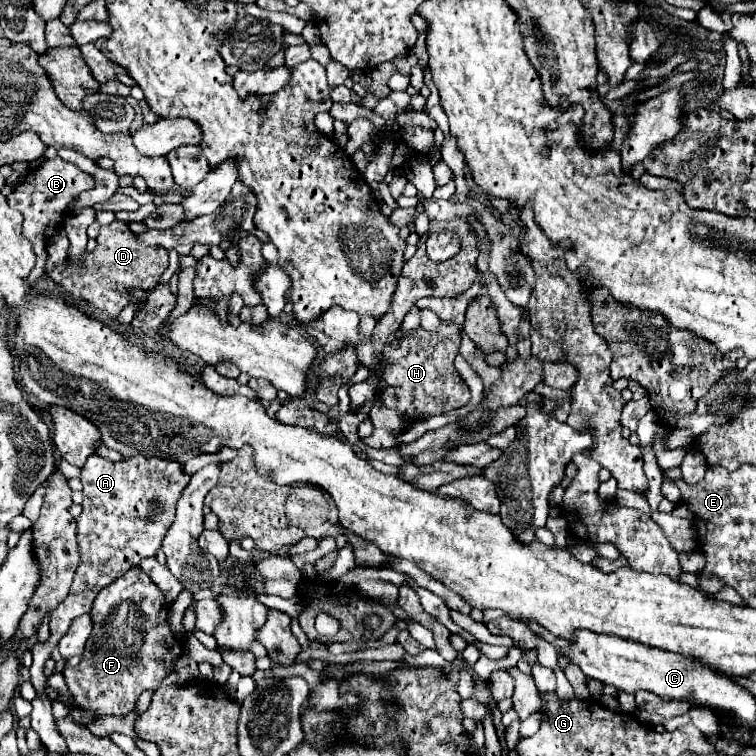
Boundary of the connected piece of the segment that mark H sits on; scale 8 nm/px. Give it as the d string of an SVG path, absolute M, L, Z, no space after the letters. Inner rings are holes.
M445 325L437 329L437 333L429 333L423 327L413 333L413 337L405 337L401 345L389 349L389 357L393 357L393 365L385 369L381 375L381 385L377 387L377 397L389 407L397 411L405 411L411 417L431 417L441 415L451 409L459 409L467 405L471 395L467 393L467 385L459 379L453 359L459 351L461 333L455 325Z

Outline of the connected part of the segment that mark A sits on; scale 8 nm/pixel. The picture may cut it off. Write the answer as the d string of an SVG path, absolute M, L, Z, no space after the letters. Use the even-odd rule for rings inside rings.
M93 455L81 469L81 483L85 497L83 513L75 519L79 523L77 541L79 541L81 563L75 571L69 595L53 611L49 623L51 627L49 639L45 643L35 643L31 649L33 665L29 667L29 671L31 671L31 683L39 697L47 697L47 675L43 671L45 663L47 659L51 659L51 651L59 643L61 635L67 633L73 619L89 613L99 589L111 585L117 577L137 567L143 557L153 557L159 551L163 537L169 531L169 525L173 523L177 499L181 497L185 485L189 483L189 475L183 473L181 463L159 457L147 459L143 455L135 455L119 463L113 463L101 455ZM153 505L161 507L161 515L151 515ZM95 523L101 523L101 529L97 529Z

